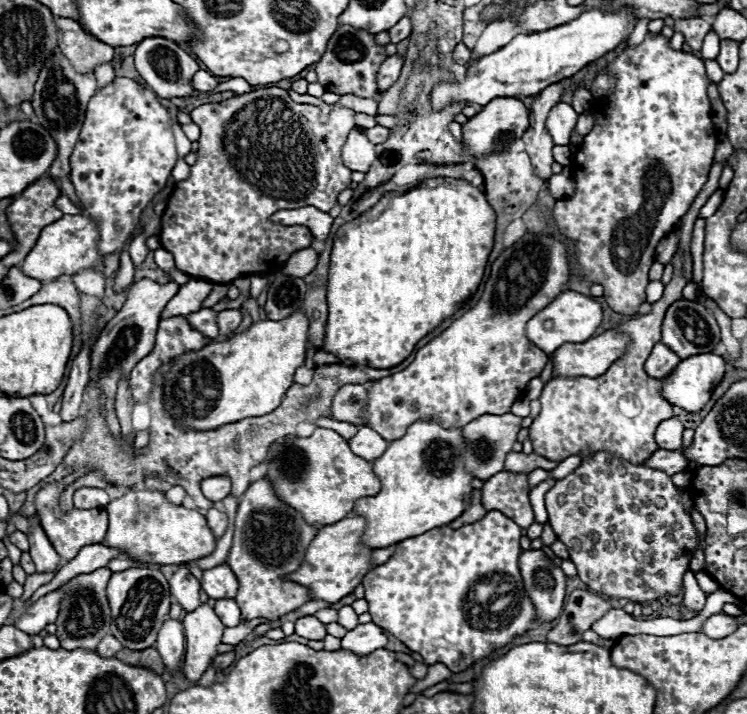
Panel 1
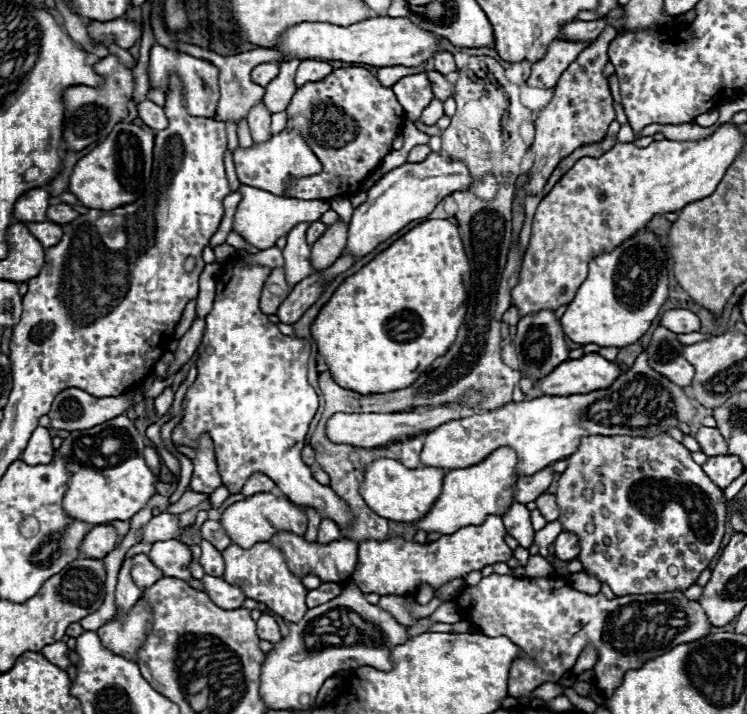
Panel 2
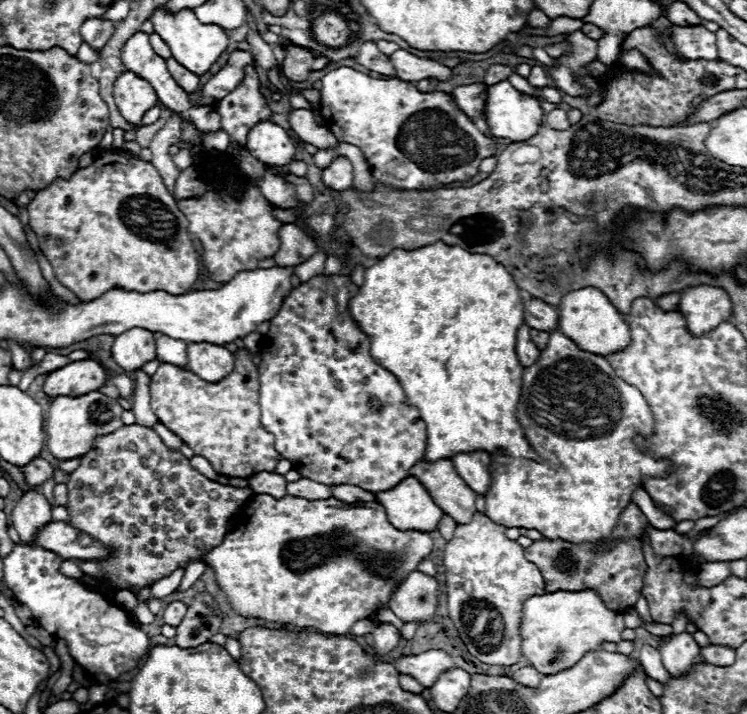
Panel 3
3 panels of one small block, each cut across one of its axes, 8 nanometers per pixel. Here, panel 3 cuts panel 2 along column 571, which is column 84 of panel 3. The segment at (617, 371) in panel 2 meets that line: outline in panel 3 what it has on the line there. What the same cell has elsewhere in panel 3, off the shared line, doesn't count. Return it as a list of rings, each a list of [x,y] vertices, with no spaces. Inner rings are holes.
[[[94,360],[70,362],[54,372],[48,372],[44,380],[44,394],[56,396],[84,396],[84,392],[94,392],[106,382],[106,370]]]

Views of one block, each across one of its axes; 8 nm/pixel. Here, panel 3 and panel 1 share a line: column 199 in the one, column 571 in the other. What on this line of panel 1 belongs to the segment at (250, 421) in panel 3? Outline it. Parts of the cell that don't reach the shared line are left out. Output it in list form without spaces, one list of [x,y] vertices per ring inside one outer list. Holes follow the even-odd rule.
[[[714,162],[708,178],[708,190],[702,190],[700,196],[692,202],[688,212],[680,218],[676,226],[676,234],[680,238],[678,250],[672,258],[674,276],[670,284],[664,288],[664,296],[652,304],[652,312],[644,314],[636,320],[628,320],[616,330],[628,334],[630,348],[626,354],[616,360],[602,376],[588,378],[588,376],[576,376],[576,378],[552,378],[546,382],[540,402],[542,410],[536,416],[536,420],[530,426],[530,440],[534,446],[534,454],[544,456],[548,460],[564,460],[568,456],[580,454],[584,448],[590,448],[584,458],[592,456],[592,452],[606,450],[616,456],[624,456],[624,460],[632,460],[632,464],[642,464],[648,456],[652,456],[658,450],[658,444],[654,442],[654,432],[660,422],[674,416],[672,406],[662,398],[660,388],[662,382],[656,378],[650,378],[644,372],[644,362],[650,356],[650,350],[654,344],[660,342],[660,324],[664,320],[664,312],[668,310],[668,304],[674,304],[682,298],[682,288],[690,282],[682,276],[682,256],[690,250],[690,236],[692,226],[698,218],[700,208],[706,204],[710,194],[718,189],[718,178],[724,164]]]

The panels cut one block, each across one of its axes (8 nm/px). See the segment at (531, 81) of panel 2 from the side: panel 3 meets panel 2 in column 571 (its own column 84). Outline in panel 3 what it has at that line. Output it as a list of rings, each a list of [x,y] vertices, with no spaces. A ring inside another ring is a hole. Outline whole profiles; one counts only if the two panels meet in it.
[[[84,42],[84,44],[80,46],[80,50],[78,50],[76,58],[78,58],[80,62],[84,62],[84,64],[94,64],[94,62],[98,62],[98,60],[100,60],[100,52],[92,50],[92,48],[90,48],[90,44],[86,44],[86,42]]]

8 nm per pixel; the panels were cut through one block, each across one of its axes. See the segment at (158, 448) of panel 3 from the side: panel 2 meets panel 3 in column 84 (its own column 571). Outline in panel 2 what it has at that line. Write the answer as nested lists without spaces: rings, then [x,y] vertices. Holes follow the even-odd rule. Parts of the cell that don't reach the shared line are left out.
[[[658,434],[652,438],[644,438],[644,436],[584,436],[580,440],[578,450],[574,454],[570,454],[566,460],[568,460],[568,468],[560,474],[560,478],[556,482],[556,502],[560,506],[558,522],[562,524],[562,530],[578,536],[578,542],[580,542],[578,560],[582,562],[582,572],[594,576],[602,584],[608,584],[616,596],[686,590],[698,580],[698,576],[708,568],[712,558],[718,554],[722,538],[724,538],[724,526],[726,526],[724,494],[716,484],[712,484],[712,480],[704,474],[700,464],[696,464],[692,460],[690,450],[682,442],[674,440],[668,434]]]

